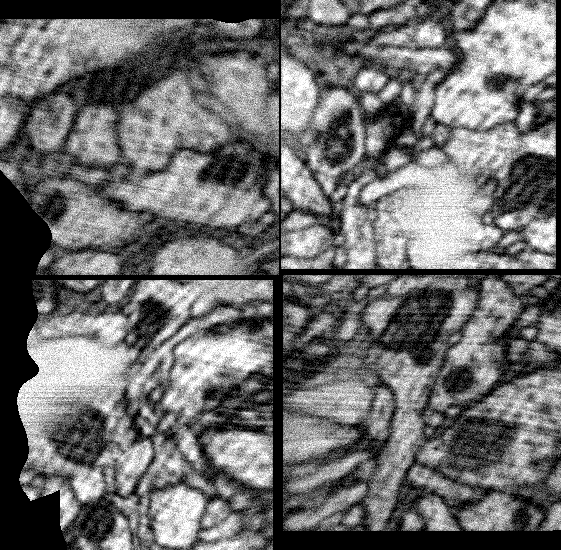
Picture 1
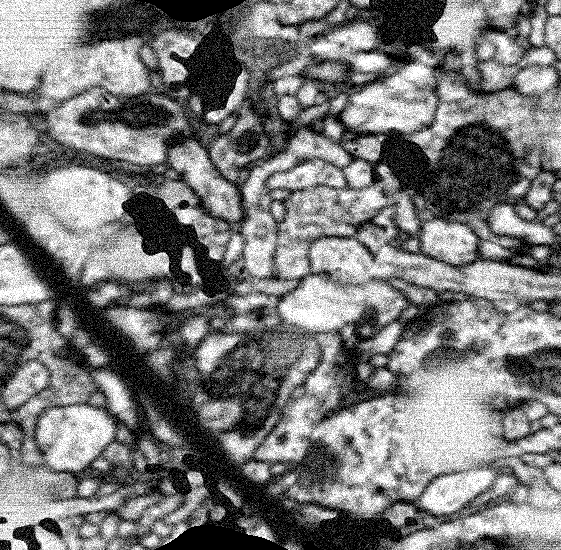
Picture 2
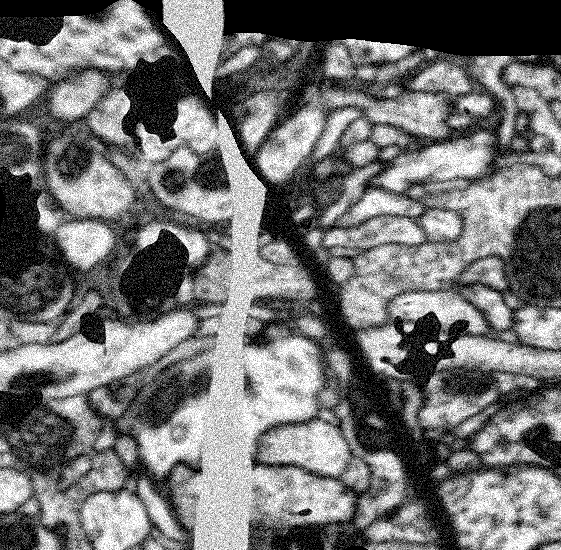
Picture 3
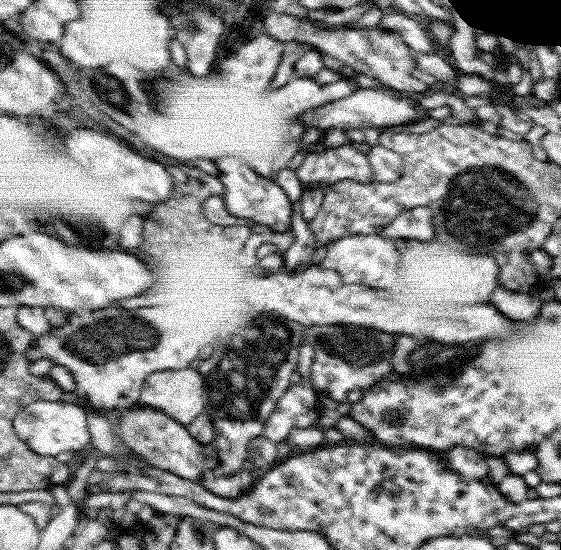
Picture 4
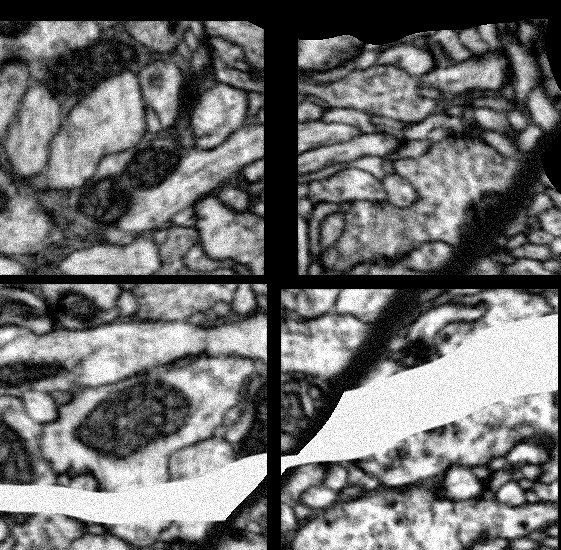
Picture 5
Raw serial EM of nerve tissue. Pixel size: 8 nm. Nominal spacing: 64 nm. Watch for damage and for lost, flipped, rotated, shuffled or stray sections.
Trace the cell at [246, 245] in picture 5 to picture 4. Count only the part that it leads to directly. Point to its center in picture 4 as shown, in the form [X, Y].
[247, 195]

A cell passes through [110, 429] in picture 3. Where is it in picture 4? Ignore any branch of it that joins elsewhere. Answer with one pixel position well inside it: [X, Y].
[41, 368]

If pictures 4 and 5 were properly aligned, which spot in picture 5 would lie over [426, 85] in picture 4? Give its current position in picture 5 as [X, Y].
[425, 106]

